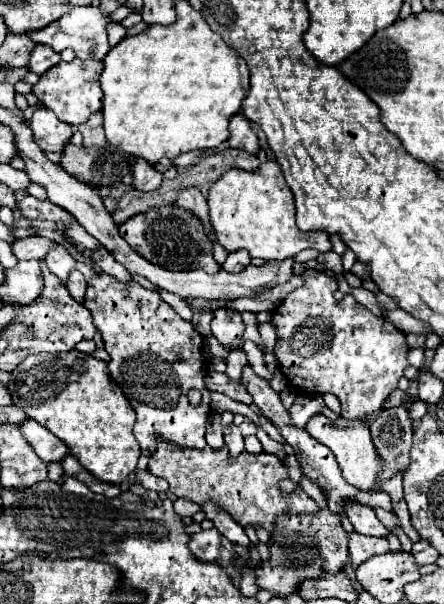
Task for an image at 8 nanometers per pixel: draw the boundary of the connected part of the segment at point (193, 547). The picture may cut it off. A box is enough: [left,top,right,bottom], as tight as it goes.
[188,528,220,562]

